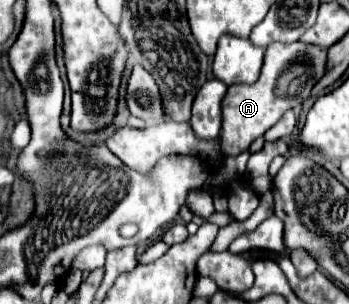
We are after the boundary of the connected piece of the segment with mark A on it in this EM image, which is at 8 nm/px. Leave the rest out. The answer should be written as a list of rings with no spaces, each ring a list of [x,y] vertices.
[[[299,42],[295,44],[295,50],[289,52],[289,46],[281,46],[281,44],[269,44],[267,50],[265,50],[265,62],[263,62],[263,68],[261,68],[261,76],[255,84],[247,86],[247,84],[235,84],[235,86],[229,86],[225,98],[223,98],[223,108],[221,108],[221,152],[225,158],[229,156],[239,156],[241,152],[245,152],[251,142],[259,136],[263,136],[287,110],[295,108],[297,104],[303,104],[303,100],[309,96],[311,92],[311,86],[313,86],[313,80],[309,80],[305,86],[303,86],[303,92],[297,94],[297,96],[291,96],[291,98],[283,98],[283,96],[277,96],[277,80],[279,80],[279,74],[291,64],[295,62],[297,58],[303,58],[305,64],[311,68],[315,80],[319,80],[323,76],[323,68],[325,68],[325,58],[327,58],[327,52],[319,52],[319,48],[307,48],[307,46],[301,46]]]

